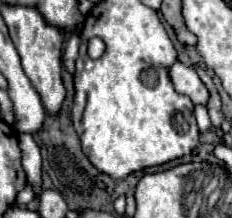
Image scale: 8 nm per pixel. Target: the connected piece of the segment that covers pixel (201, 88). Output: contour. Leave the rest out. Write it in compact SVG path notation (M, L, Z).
M174 62L168 68L168 76L170 76L176 92L188 96L194 104L206 104L208 102L208 90L192 66L186 66L182 62Z

